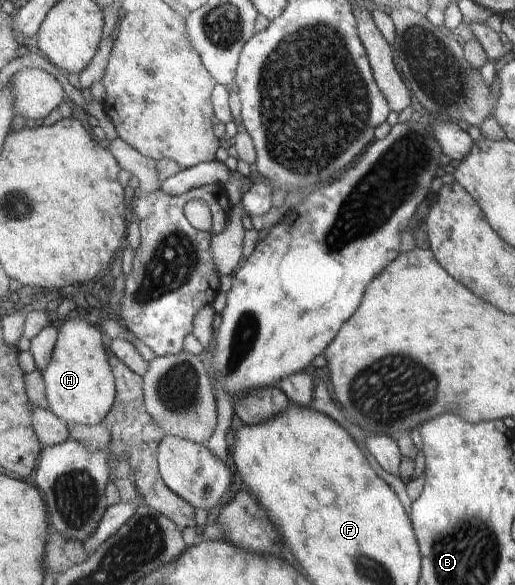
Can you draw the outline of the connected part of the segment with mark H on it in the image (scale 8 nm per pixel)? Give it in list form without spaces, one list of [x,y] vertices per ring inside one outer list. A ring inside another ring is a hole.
[[[70,315],[59,324],[52,360],[42,377],[49,410],[66,424],[94,426],[102,423],[113,410],[118,390],[109,356],[106,356],[107,343],[101,328],[85,318]]]

